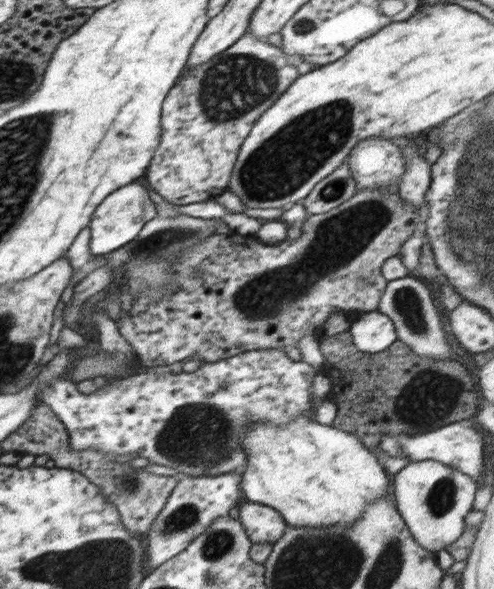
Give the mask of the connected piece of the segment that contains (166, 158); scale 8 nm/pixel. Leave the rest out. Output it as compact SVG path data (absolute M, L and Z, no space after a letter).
M246 32L232 47L181 76L163 101L161 140L143 178L146 185L174 205L198 203L223 194L232 177L238 150L254 121L298 79L298 71L288 64L287 56L279 47Z

